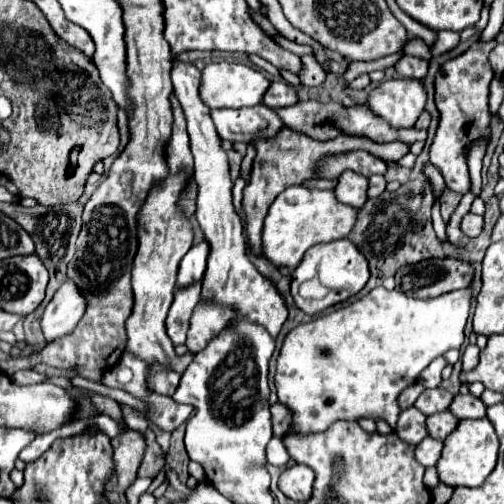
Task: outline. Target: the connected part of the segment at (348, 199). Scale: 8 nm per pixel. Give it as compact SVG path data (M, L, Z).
M342 174L338 178L338 184L334 188L336 200L342 204L348 204L352 208L360 208L366 202L366 190L368 190L368 180L362 178L360 174Z

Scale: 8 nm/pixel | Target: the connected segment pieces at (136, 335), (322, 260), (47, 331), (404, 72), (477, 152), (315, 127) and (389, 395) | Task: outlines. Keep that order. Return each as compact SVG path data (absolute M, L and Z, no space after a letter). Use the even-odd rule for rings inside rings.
M180 172L176 176L168 176L162 184L158 184L146 204L140 210L140 230L138 230L138 254L132 266L132 290L134 290L134 308L130 318L126 320L126 350L128 354L140 358L150 368L152 364L162 364L178 374L182 374L194 358L188 351L184 356L176 356L174 346L166 334L166 316L172 304L174 286L176 286L176 272L182 256L192 246L192 228L186 216L176 208L176 200L184 188L186 174Z
M348 238L312 246L312 248L304 254L300 266L292 272L292 296L294 296L294 300L296 300L296 306L298 306L302 312L310 314L310 316L316 314L316 312L320 312L320 310L324 310L324 308L328 308L328 304L324 304L324 302L318 302L318 304L316 304L316 300L314 300L314 302L312 302L312 300L304 300L304 298L298 294L298 286L300 286L304 280L314 278L316 274L318 274L320 282L322 282L324 286L328 286L330 290L352 290L354 294L358 294L358 292L366 286L366 282L368 282L368 278L370 278L370 272L368 272L368 266L366 266L366 258L358 252L358 248L356 248Z
M64 282L54 298L50 300L50 304L44 310L42 316L42 332L46 342L54 342L66 334L70 334L78 320L82 318L86 310L86 302L82 298L82 294L78 294L78 290L74 290L74 286L70 286L70 282Z
M402 56L398 62L396 62L396 72L402 76L402 78L410 78L410 80L420 80L426 76L428 72L428 62L422 62L420 58L414 58L414 56Z
M480 139L474 143L469 151L467 163L471 178L471 190L478 197L482 191L482 163L486 154L487 142Z
M298 102L290 108L282 108L282 110L276 110L278 118L282 122L286 122L290 128L298 130L298 132L304 132L316 140L330 140L330 138L336 138L340 134L348 134L348 136L364 136L364 134L370 134L368 138L374 140L374 142L394 142L394 140L400 140L400 142L406 142L406 144L414 144L418 140L426 140L428 136L428 130L418 130L418 128L406 128L406 130L392 130L392 126L386 126L386 122L382 122L380 118L374 118L374 114L370 114L366 110L366 106L356 106L356 108L346 108L342 104L336 104L336 102L330 102L330 104L320 104L320 102Z
M381 285L346 308L338 308L312 322L296 326L282 344L274 378L278 400L294 412L294 426L290 432L322 432L334 420L358 420L362 416L374 420L384 418L394 428L400 414L396 402L398 394L414 384L418 374L434 358L452 348L460 348L471 298L472 290L469 287L442 294L438 298L412 300L398 290L388 292Z

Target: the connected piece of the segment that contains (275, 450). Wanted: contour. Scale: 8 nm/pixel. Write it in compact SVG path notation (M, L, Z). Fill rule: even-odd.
M273 437L266 448L267 462L273 466L285 466L290 456L281 438Z

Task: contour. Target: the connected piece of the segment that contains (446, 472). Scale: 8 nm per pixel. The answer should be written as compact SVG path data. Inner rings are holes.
M488 418L482 420L460 420L456 430L444 440L442 458L436 464L440 482L456 488L456 486L480 486L488 474L496 466L498 456L498 436Z

